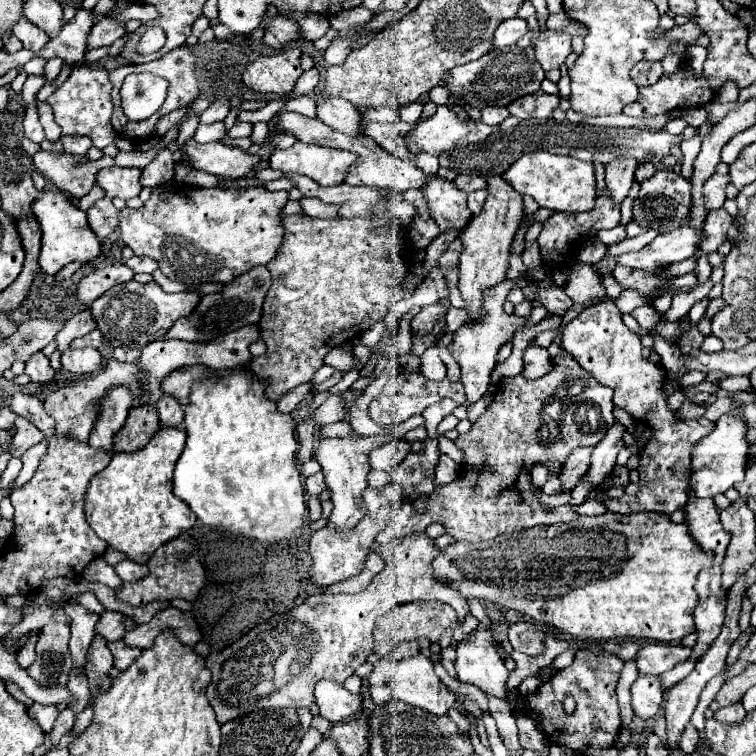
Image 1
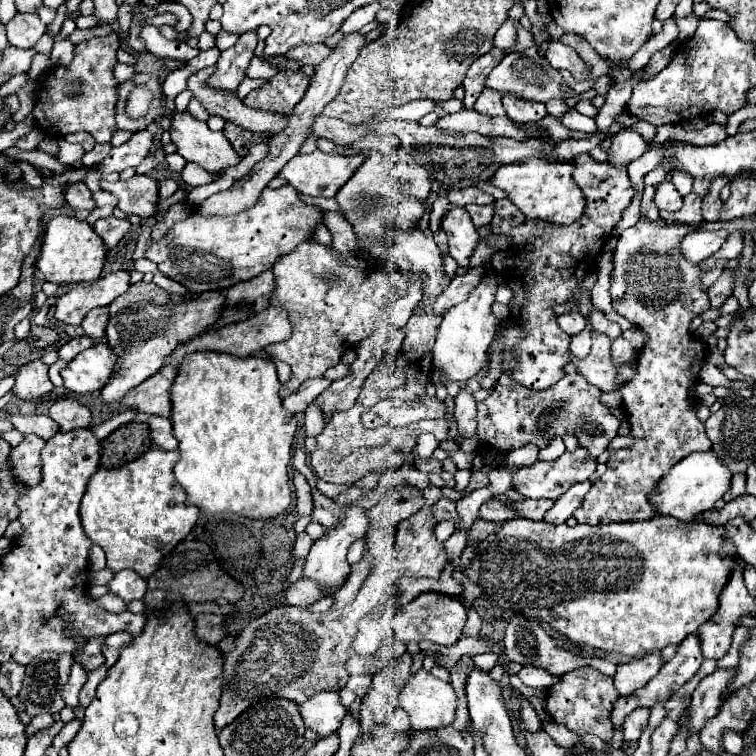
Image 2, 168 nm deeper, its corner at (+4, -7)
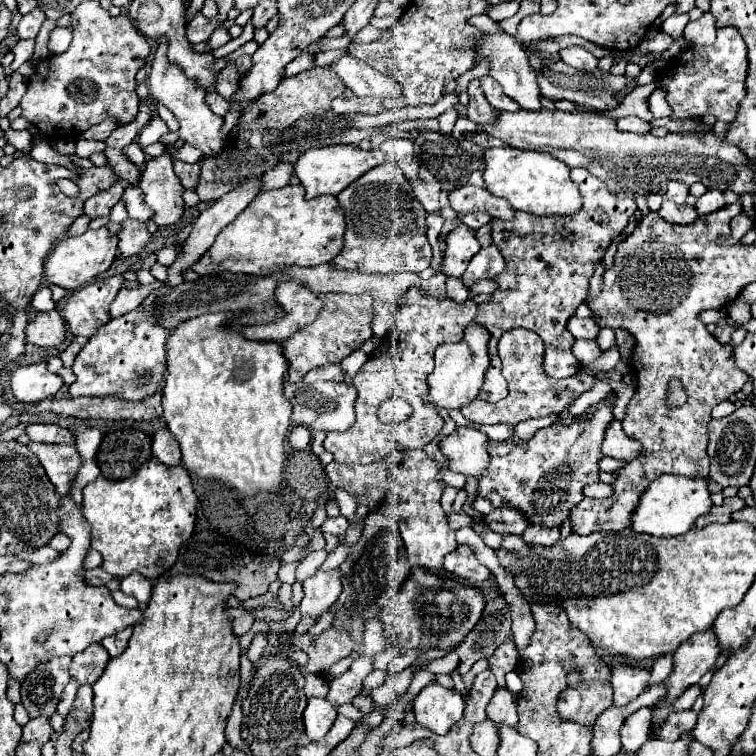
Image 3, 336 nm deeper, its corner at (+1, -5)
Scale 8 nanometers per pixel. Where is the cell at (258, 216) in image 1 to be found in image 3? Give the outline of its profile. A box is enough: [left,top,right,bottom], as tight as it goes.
[191,185,345,275]

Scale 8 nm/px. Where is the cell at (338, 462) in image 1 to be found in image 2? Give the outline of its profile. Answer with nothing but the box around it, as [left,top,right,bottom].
[304,503,368,589]

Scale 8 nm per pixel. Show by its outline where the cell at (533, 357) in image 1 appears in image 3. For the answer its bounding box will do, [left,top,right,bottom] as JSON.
[473,167,637,403]

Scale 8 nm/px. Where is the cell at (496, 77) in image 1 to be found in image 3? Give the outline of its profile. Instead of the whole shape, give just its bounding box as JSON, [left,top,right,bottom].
[537,61,635,111]

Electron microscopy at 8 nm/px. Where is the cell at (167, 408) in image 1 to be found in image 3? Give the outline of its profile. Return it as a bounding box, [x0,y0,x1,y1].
[153,429,181,467]

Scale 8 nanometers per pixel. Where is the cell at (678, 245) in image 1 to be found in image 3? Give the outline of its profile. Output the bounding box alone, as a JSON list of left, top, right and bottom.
[719,213,753,245]

